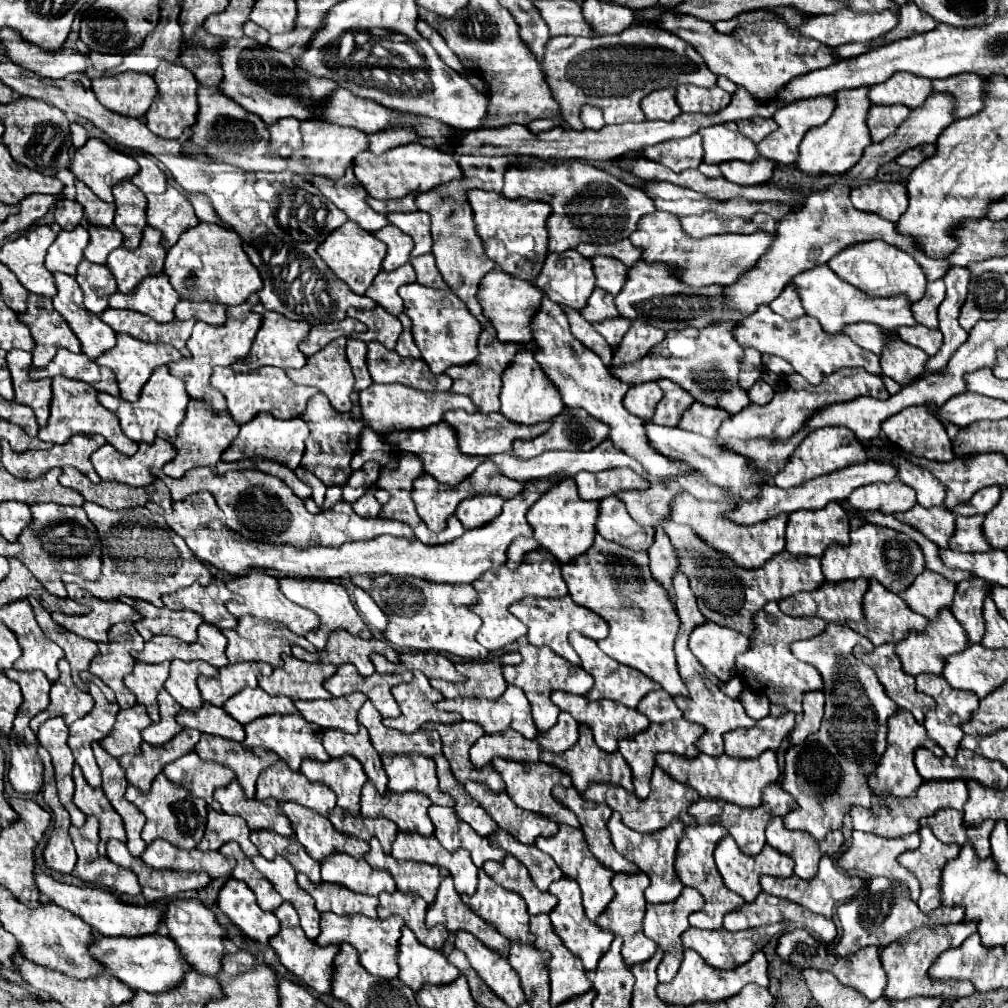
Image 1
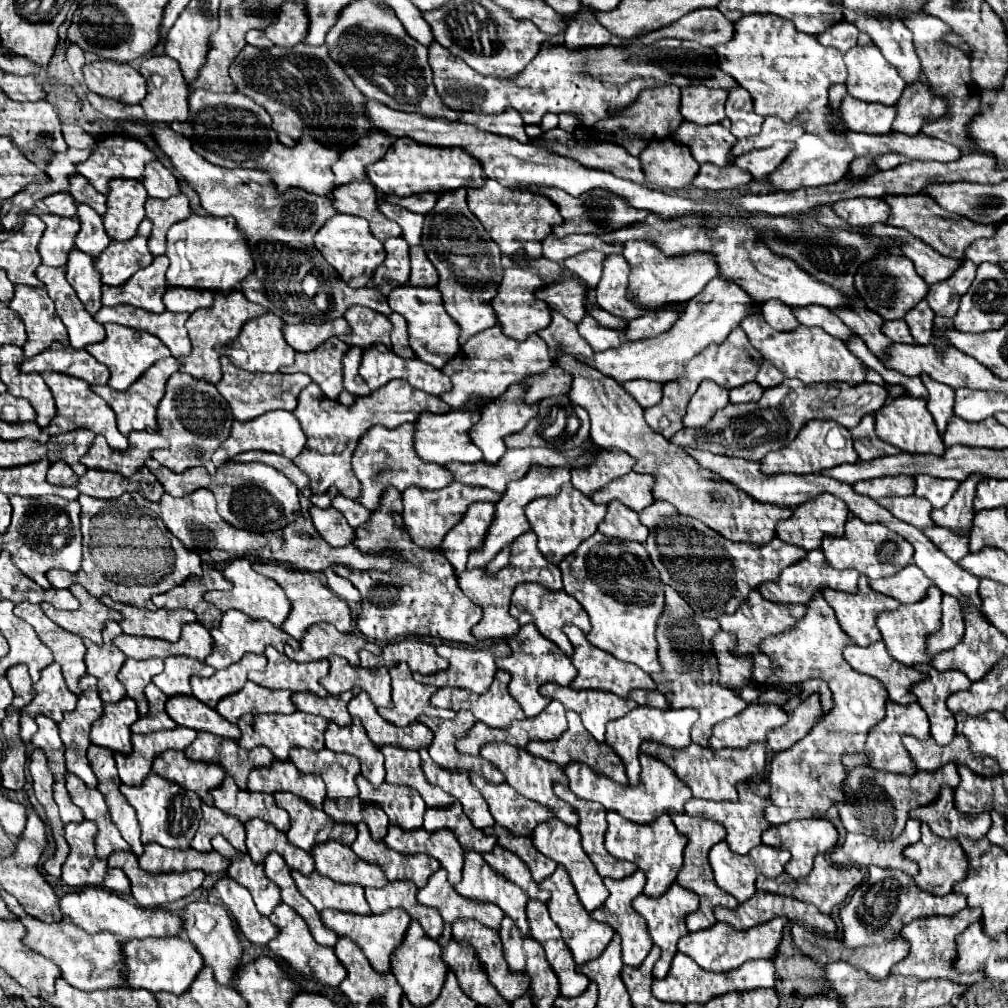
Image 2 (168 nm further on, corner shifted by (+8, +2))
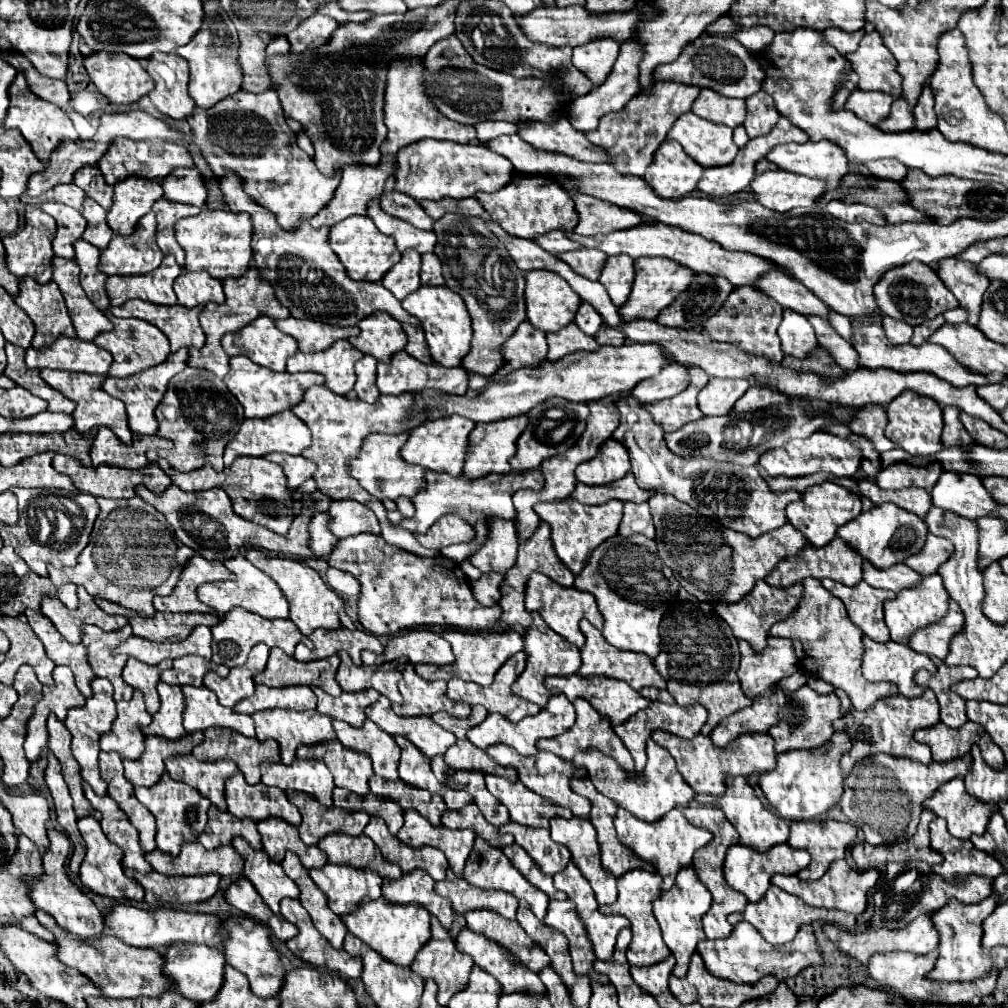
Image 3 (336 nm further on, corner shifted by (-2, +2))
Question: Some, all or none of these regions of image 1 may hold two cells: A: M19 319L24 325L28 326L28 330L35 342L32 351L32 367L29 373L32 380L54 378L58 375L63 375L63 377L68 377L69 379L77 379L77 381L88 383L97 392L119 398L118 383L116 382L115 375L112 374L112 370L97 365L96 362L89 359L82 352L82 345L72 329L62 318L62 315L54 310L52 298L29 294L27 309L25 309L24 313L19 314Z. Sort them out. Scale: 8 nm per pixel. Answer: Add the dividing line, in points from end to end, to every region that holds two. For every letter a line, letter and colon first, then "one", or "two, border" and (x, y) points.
A: two, border (81, 352), (76, 353), (60, 348), (43, 367), (32, 366)

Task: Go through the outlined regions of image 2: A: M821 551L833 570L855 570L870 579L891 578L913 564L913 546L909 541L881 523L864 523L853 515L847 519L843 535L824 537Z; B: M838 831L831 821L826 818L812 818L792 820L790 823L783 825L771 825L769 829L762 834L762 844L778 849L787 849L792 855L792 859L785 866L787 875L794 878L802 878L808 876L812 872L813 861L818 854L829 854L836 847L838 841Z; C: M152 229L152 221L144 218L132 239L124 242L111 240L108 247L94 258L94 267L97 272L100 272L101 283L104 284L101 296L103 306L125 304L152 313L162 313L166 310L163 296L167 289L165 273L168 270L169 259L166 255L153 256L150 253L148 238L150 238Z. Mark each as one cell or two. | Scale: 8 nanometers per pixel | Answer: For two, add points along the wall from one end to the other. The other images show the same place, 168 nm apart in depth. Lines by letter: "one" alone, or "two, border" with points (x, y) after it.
A: one
B: one
C: two, border (154, 256), (149, 265), (139, 269), (125, 282), (118, 285), (104, 285)

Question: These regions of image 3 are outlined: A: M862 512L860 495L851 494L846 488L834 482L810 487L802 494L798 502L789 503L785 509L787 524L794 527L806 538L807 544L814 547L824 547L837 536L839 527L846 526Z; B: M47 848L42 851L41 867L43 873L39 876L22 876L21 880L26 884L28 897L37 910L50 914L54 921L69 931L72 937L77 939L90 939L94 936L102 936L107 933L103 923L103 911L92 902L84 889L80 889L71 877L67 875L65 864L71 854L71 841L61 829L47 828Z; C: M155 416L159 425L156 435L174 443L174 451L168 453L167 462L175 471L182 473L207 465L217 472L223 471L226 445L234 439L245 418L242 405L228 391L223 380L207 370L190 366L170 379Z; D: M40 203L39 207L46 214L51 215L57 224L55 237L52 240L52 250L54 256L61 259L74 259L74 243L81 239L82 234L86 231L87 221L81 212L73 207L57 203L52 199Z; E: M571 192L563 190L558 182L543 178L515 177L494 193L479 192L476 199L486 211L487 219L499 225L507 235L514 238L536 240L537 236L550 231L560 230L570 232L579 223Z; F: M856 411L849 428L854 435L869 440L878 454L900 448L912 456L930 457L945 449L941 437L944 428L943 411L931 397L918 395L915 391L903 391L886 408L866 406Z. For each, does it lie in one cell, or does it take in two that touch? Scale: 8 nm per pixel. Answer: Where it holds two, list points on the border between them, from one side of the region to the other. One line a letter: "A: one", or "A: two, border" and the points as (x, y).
A: one
B: one
C: one
D: one
E: one
F: two, border (885, 408), (885, 437), (895, 447)

